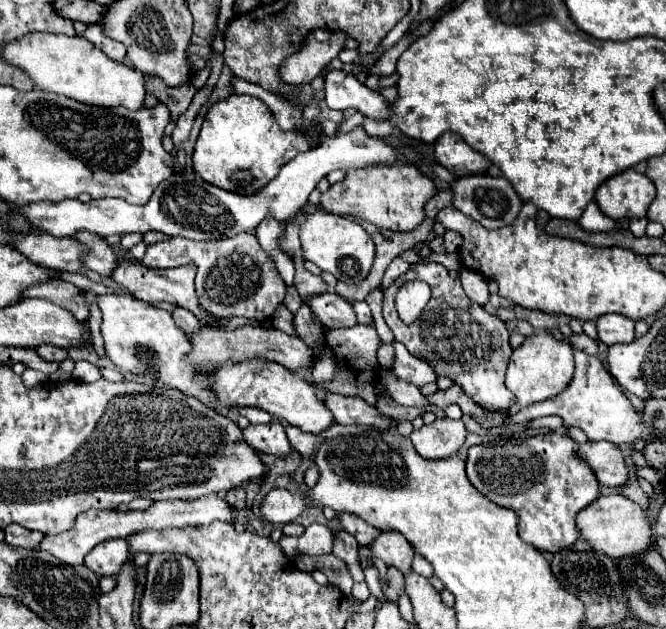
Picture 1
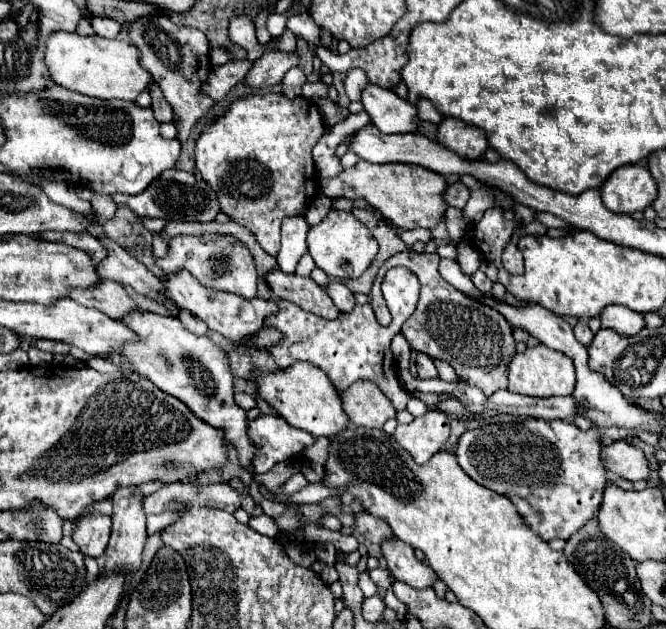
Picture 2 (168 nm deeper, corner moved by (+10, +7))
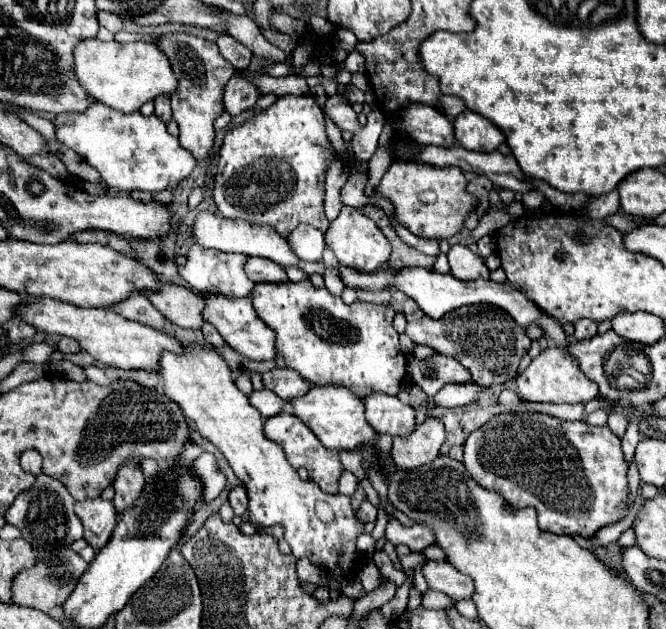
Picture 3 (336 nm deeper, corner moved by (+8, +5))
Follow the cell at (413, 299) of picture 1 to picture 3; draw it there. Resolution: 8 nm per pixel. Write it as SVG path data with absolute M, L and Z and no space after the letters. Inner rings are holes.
M302 280L296 284L256 284L252 302L258 318L276 332L276 352L284 356L288 368L300 372L300 376L304 376L308 382L342 384L358 398L364 398L374 390L398 396L402 378L406 374L406 358L398 344L398 332L392 328L394 310L390 306L374 306L360 300L348 306L342 302L342 298L332 296L324 286L312 286L310 280Z

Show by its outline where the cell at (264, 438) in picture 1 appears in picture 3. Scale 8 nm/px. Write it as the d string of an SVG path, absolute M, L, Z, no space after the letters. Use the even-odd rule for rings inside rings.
M276 414L276 416L270 416L264 424L264 434L268 440L276 442L282 446L288 462L292 464L292 468L300 470L300 468L306 468L310 478L324 490L324 492L330 492L334 494L336 492L336 484L338 484L338 476L342 474L342 464L338 460L338 452L336 450L328 450L322 446L322 442L314 436L314 432L304 424L300 422L296 416L292 414Z

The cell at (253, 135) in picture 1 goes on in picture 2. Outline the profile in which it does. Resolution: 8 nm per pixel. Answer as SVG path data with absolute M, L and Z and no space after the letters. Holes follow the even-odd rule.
M282 92L250 94L248 98L236 100L228 112L218 118L196 142L196 168L208 186L216 192L222 212L236 224L246 226L260 246L276 256L280 246L280 224L288 216L304 216L308 210L310 196L318 192L318 178L312 160L312 148L324 134L324 120L318 112L316 102L296 96L288 98Z

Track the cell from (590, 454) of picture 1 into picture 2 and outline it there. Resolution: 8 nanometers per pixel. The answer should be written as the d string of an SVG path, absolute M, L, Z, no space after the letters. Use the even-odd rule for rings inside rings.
M608 442L604 444L602 460L606 462L608 472L618 474L632 482L644 482L650 476L650 462L644 452L628 442Z

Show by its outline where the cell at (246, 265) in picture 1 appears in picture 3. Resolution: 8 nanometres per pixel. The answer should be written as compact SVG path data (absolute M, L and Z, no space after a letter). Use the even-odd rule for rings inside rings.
M192 244L186 252L186 264L178 268L178 274L196 292L218 292L228 298L246 298L252 294L252 288L254 288L254 282L248 280L244 272L246 262L248 262L248 256L244 254L228 254L228 252L208 250L198 244Z

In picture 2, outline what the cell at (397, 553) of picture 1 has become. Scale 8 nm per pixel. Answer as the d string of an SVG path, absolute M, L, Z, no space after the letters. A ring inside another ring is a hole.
M392 538L382 542L382 554L396 580L402 580L418 590L430 588L438 580L436 572L424 560L418 560L414 556L414 548L402 540Z

